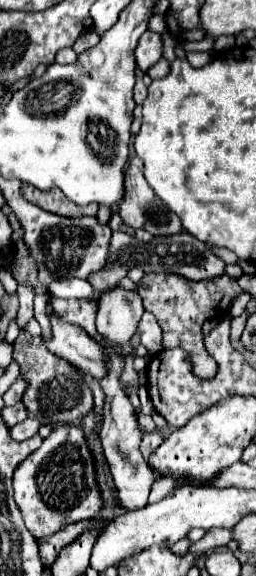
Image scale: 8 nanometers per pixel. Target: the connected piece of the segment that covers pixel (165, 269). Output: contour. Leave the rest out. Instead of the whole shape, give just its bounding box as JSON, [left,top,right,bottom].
[87,231,225,293]

